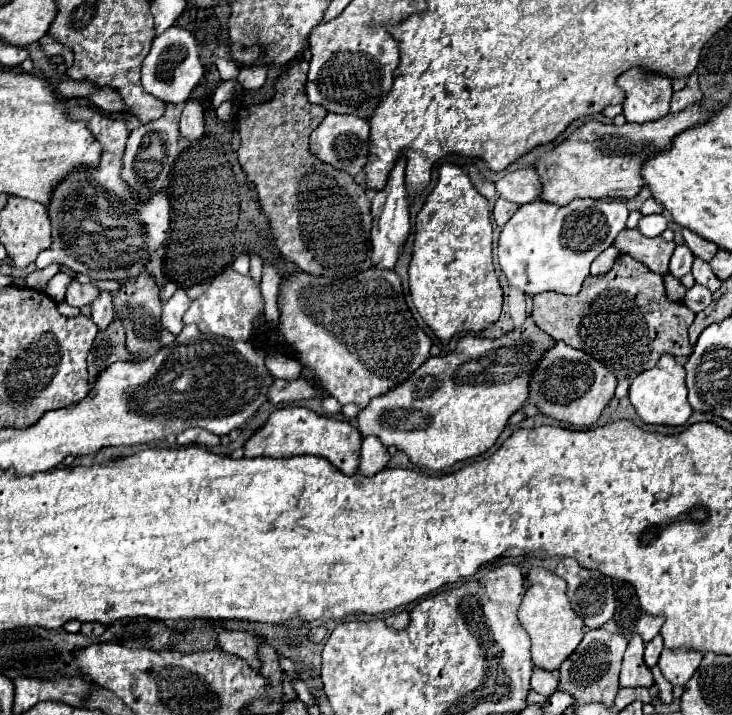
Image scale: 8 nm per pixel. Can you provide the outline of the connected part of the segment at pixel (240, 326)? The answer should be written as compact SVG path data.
M226 268L220 276L216 276L206 292L192 300L190 308L184 314L184 324L198 324L198 328L206 334L226 336L230 340L250 340L254 338L254 318L264 310L264 302L260 296L260 288L254 284L250 276L240 276L232 268Z

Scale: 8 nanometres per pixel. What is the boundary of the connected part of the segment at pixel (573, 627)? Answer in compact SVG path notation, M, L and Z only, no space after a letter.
M534 568L528 574L528 580L530 580L530 588L526 590L518 616L532 640L534 666L548 672L556 672L562 666L562 662L576 650L586 630L580 616L570 606L570 600L566 596L566 584L564 580L560 580L560 576L546 572L544 568Z

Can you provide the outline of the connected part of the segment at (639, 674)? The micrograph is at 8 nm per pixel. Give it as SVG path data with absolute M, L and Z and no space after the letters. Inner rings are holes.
M638 634L632 636L628 650L624 654L624 664L622 664L622 672L620 672L620 686L652 686L654 684L654 676L650 672L650 668L644 664L644 642Z

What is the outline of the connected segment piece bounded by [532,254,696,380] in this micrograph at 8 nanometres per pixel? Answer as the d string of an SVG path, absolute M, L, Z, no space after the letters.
M620 254L608 274L588 276L576 296L542 292L534 298L532 312L532 318L544 332L590 354L608 366L618 380L632 378L656 366L662 354L690 356L688 328L694 316L682 302L668 300L660 274L654 274L628 254Z

